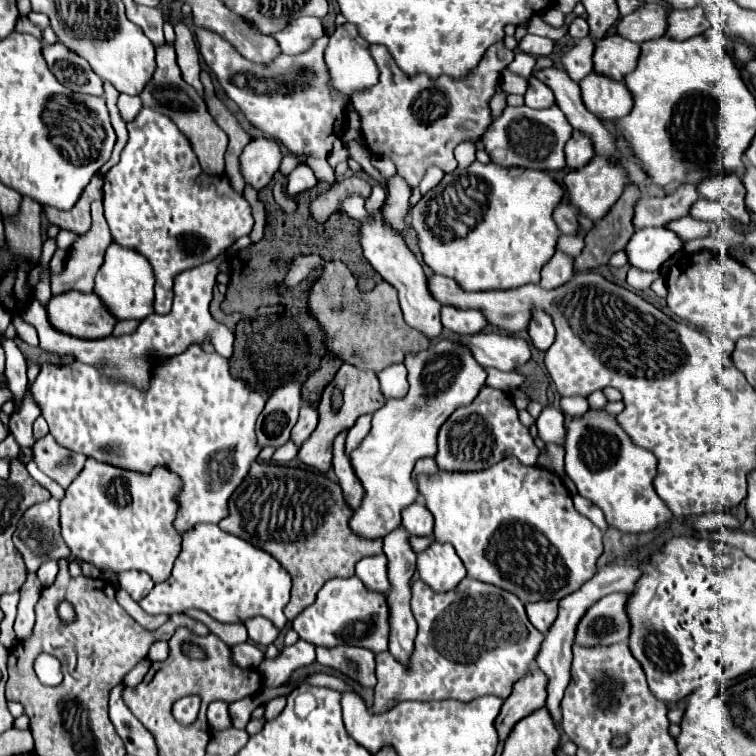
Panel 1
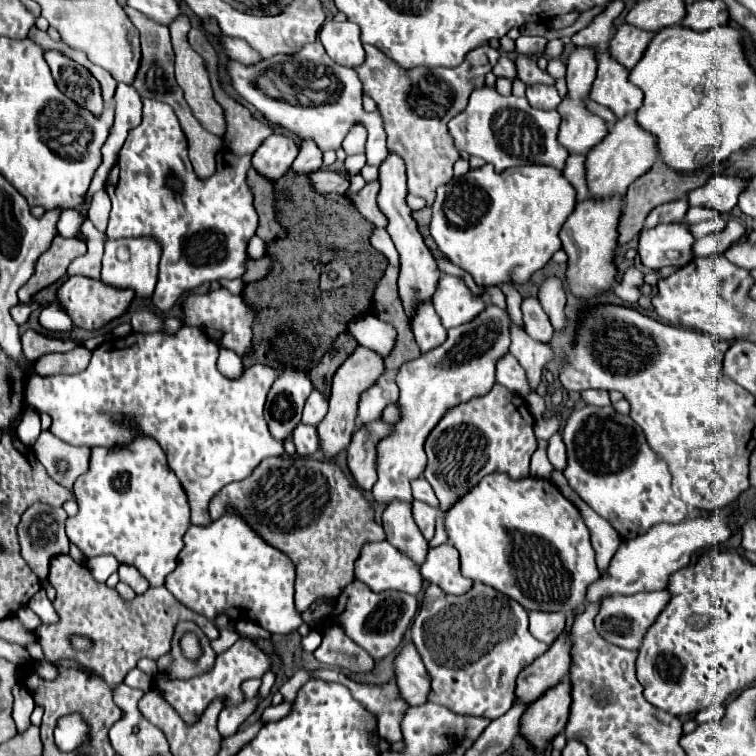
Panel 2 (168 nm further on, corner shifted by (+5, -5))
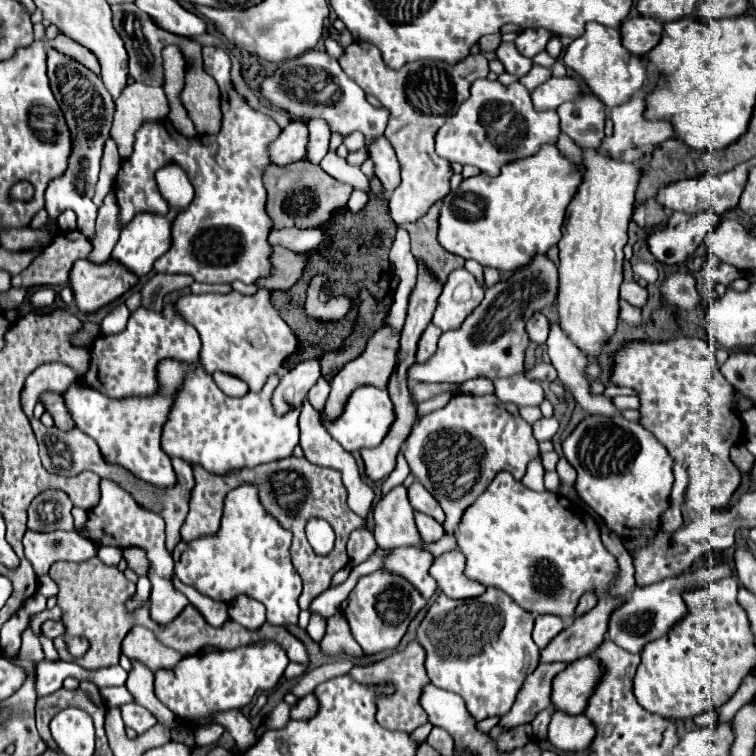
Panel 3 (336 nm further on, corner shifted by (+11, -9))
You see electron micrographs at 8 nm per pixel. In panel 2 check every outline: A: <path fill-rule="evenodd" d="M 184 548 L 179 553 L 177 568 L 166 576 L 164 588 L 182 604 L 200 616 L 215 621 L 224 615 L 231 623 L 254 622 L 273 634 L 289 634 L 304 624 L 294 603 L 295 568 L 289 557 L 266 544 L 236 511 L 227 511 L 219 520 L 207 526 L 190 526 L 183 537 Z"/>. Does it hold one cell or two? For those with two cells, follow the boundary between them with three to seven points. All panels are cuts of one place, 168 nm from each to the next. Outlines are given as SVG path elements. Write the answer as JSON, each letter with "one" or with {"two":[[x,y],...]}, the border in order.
{"A":"one"}

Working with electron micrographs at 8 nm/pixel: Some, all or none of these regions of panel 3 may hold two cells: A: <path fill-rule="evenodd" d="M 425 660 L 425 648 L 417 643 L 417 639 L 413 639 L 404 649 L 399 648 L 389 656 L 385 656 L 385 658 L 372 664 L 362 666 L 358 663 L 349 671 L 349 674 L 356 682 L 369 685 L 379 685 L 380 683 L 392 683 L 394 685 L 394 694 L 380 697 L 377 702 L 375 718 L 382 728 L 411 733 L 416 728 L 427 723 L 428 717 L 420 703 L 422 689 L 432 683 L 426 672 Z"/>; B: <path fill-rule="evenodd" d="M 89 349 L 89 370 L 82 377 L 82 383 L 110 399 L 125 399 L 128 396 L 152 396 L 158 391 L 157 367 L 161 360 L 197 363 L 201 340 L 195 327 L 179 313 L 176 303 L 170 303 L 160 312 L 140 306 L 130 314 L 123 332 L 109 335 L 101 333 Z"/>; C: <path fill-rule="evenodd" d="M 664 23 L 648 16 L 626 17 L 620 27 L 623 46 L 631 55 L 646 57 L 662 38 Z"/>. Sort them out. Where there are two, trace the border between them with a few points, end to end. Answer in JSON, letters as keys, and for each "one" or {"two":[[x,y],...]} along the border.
{"A":"one","B":"one","C":"one"}

